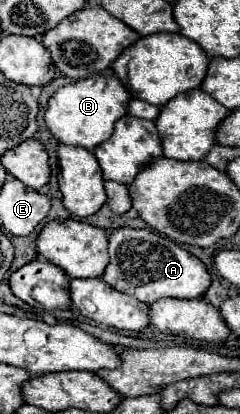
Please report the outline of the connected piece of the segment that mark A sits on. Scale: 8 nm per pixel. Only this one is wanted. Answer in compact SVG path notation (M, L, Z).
M115 229L109 235L109 257L111 261L103 273L103 281L107 281L117 291L137 297L147 305L163 297L201 299L211 285L211 275L201 259L151 229Z

